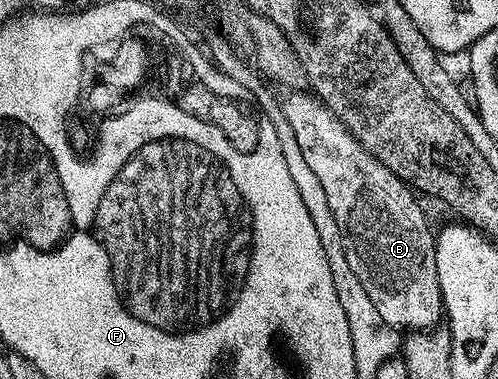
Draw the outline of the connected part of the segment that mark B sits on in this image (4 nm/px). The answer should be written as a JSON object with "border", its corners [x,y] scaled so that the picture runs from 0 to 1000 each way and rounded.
{"border":[[[596,245],[568,266],[572,311],[592,346],[592,367],[600,393],[608,398],[608,420],[616,420],[616,441],[633,451],[649,504],[657,512],[657,536],[673,567],[673,588],[681,588],[681,609],[689,620],[689,662],[697,662],[697,694],[705,694],[705,715],[721,726],[721,747],[745,778],[745,799],[761,818],[761,831],[779,858],[805,873],[859,873],[888,844],[890,807],[886,760],[873,694],[878,641],[871,607],[861,607],[861,583],[845,554],[839,512],[823,491],[787,456],[753,409],[745,409],[701,348],[679,309],[655,282],[635,253]]]}

